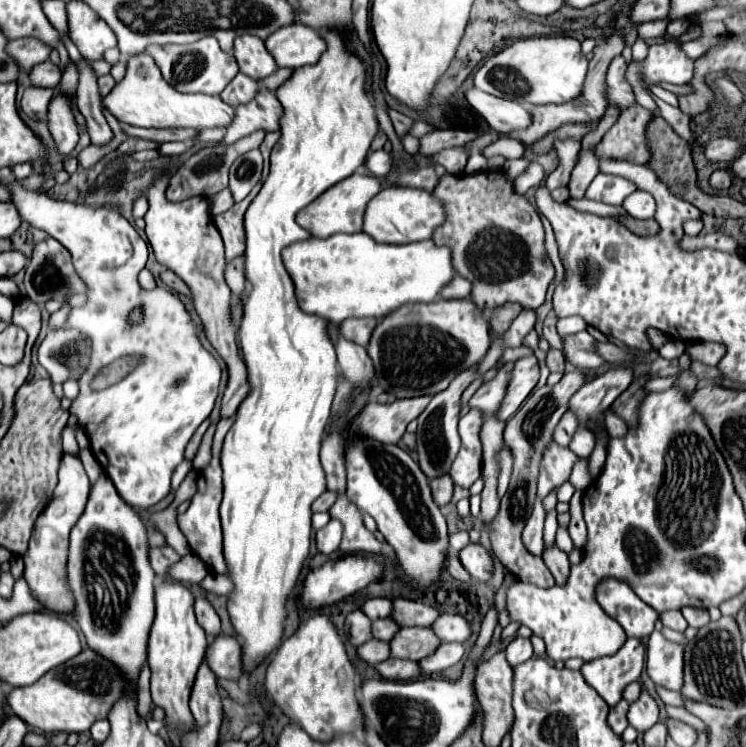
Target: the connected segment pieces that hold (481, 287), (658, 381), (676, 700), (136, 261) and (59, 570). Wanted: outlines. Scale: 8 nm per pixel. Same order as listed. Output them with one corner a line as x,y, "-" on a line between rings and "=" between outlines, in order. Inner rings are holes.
499,170
479,174
445,174
433,194
447,210
447,222
435,228
433,242
451,248
455,272
473,282
471,300
489,314
505,302
519,302
523,308
539,308
545,290
555,276
547,262
543,224
525,196
517,194
513,182
=
677,377
653,378
645,384
646,392
659,392
669,389
676,382
=
657,686
657,692
661,694
661,700
665,702
665,704
669,704
669,706
685,706
685,698
679,694
679,692
669,692
669,690
665,690
665,688
659,688
=
11,184
9,190
13,192
13,204
17,206
21,218
29,222
31,226
45,230
49,236
59,240
73,256
73,266
77,274
87,284
87,304
73,308
69,314
67,324
73,328
79,328
87,338
91,340
91,364
85,370
85,374
79,380
79,396
73,400
71,412
77,416
79,424
85,428
91,440
91,450
95,458
99,460
101,468
109,474
113,480
117,492
121,498
131,504
137,512
143,512
157,502
161,502
169,490
171,490
171,474
177,468
179,462
183,462
183,452
195,430
201,426
201,422
211,414
219,380
221,380
221,368
219,362
201,346
195,324
191,322
185,306
181,300
167,288
155,288
155,290
143,290
137,282
139,272
145,268
147,262
147,242
137,234
137,230
117,212
111,208
93,208
87,204
71,204
53,200
47,194
39,194
33,190
23,190
17,184
-
135,306
145,308
145,322
139,326
129,326
127,316
-
137,354
143,356
141,364
121,382
115,386
105,388
103,392
93,392
91,382
97,376
97,372
111,364
113,360
=
63,454
59,466
59,484
47,508
35,522
35,530
29,542
29,550
25,552
25,574
27,586
37,602
41,602
47,610
57,614
73,614
75,598
71,598
71,590
67,590
67,550
69,550
69,532
83,514
87,496
89,496
89,478
81,460
73,454

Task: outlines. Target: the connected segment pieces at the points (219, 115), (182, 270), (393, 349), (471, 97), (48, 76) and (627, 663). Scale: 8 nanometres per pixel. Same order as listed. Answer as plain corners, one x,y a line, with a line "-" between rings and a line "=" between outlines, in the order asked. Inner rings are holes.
137,54
127,60
127,70
121,82
103,96
103,108
111,112
119,122
141,128
215,128
229,126
235,110
225,104
219,96
207,94
181,94
171,84
167,84
155,64
147,54
=
163,174
151,188
149,188
149,210
145,214
145,234
155,252
155,258
165,268
173,270
191,290
191,298
195,310
205,326
205,336
217,354
225,360
229,382
221,400
221,418
235,418
235,410
239,410
239,402
247,398
247,366
239,356
237,348
237,328
231,320
231,290
223,278
225,270
225,254
223,254
223,240
219,238
219,230
213,224
209,214
207,200
203,196
189,198
183,202
169,202
165,198
167,176
=
435,300
429,304
399,306
395,314
381,318
371,334
367,354
375,366
381,390
397,398
435,396
465,368
483,360
491,346
485,314
469,300
=
477,88
465,92
467,102
483,116
483,120
497,132
511,132
521,130
531,124
531,116
525,106
513,100
497,98
=
51,60
41,62
31,70
31,84
43,86
43,88
55,88
61,82
61,70
=
627,638
623,648
607,658
585,662
581,672
585,680
599,692
599,696
615,706
627,684
639,680
645,666
645,646
637,638

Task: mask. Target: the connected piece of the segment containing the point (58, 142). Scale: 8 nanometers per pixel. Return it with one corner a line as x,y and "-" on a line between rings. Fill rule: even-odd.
57,94
49,104
49,130
59,154
69,154
75,148
79,140
79,128
71,110
71,102
67,102
67,98
61,94

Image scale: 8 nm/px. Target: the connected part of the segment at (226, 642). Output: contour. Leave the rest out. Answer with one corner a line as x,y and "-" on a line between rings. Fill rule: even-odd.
217,636
205,654
209,668
219,678
235,682
239,682
245,676
243,670
239,670
239,666
243,666
241,656
243,656
243,646
233,636

